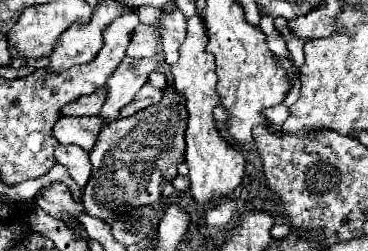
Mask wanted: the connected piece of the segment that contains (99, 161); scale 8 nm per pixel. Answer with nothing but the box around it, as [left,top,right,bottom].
[82,86,188,222]

